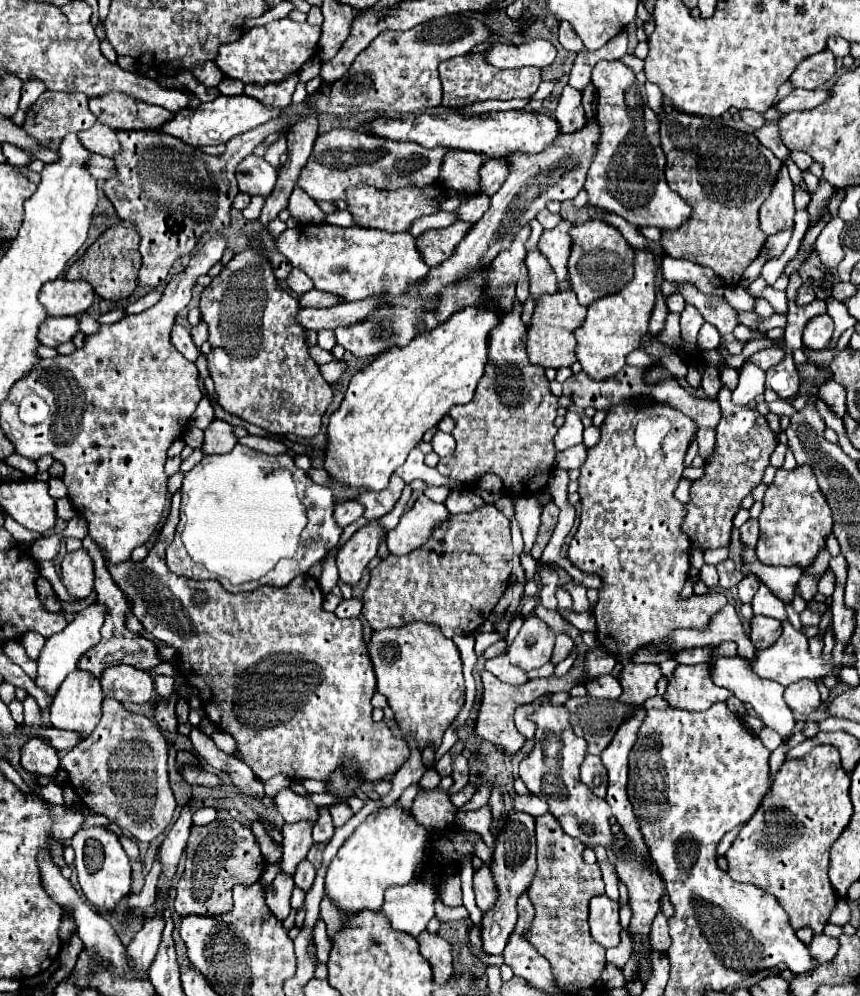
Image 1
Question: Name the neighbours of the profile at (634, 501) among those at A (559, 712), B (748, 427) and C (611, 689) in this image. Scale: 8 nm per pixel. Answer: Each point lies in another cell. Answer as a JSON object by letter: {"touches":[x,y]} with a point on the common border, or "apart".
{"A":{"touches":[627,856]},"B":{"touches":[684,530]},"C":{"touches":[620,686]}}

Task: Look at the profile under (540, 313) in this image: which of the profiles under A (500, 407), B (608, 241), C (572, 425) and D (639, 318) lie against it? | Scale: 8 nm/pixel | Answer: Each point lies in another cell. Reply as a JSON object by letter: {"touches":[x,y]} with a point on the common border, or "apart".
{"A":{"touches":[527,354]},"B":{"touches":[577,298]},"C":"apart","D":{"touches":[575,334]}}

